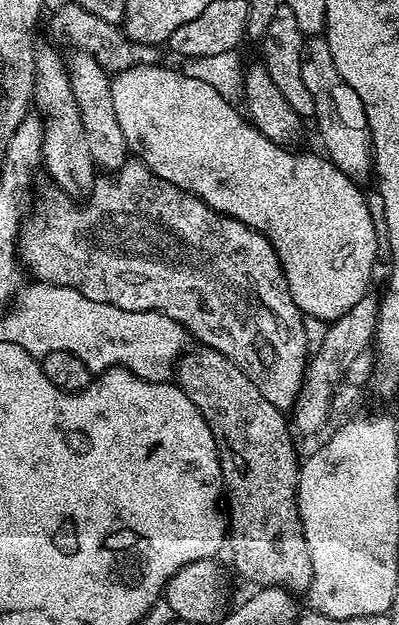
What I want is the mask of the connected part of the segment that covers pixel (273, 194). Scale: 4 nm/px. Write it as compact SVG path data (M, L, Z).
M164 65L132 66L129 70L119 71L112 78L114 112L118 115L118 125L122 127L122 136L126 136L129 151L139 161L146 163L150 172L154 172L154 176L162 176L162 180L198 196L207 206L214 208L219 214L236 218L242 224L246 224L258 233L264 234L266 240L270 240L270 244L282 264L288 291L301 314L309 319L317 318L318 321L324 322L323 324L331 324L346 312L350 312L350 308L354 308L354 304L358 304L358 300L362 300L365 294L369 293L371 286L368 285L371 284L372 273L376 270L376 249L379 246L381 249L382 246L381 239L380 242L376 239L378 227L370 216L365 191L360 191L356 187L359 185L353 179L347 178L333 162L328 161L327 157L321 156L319 153L317 153L318 155L295 154L297 152L295 149L274 144L274 140L266 140L266 136L262 136L262 132L258 132L258 128L253 126L251 121L239 109L236 111L236 106L222 95L219 95L214 88L210 88L208 84L184 74L180 68L171 70L170 67Z

